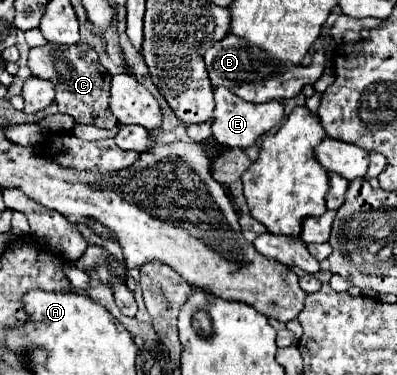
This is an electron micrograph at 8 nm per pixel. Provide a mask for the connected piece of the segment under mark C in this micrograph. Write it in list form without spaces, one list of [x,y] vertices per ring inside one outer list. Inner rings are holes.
[[[47,44],[41,48],[33,48],[29,52],[29,68],[37,78],[57,84],[55,102],[61,114],[69,114],[79,124],[95,124],[107,130],[117,126],[117,118],[111,114],[111,108],[109,108],[111,76],[101,66],[97,52],[89,44],[73,44],[73,46]]]

